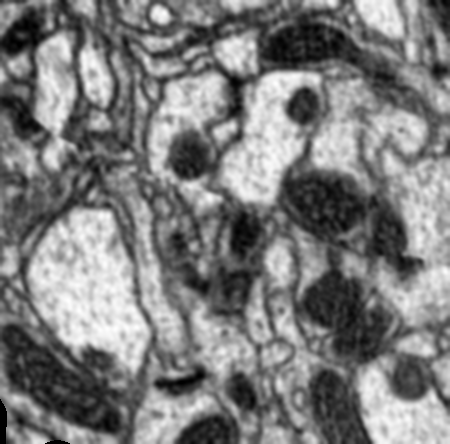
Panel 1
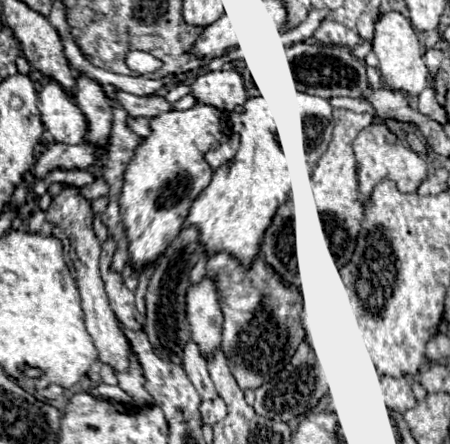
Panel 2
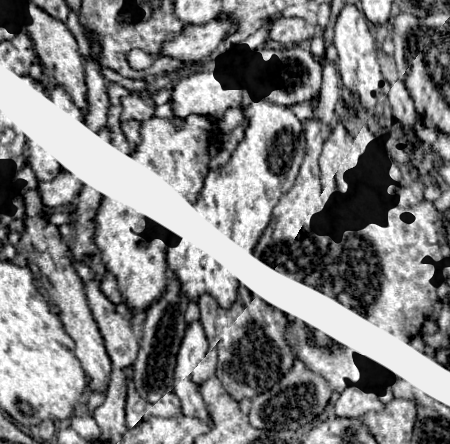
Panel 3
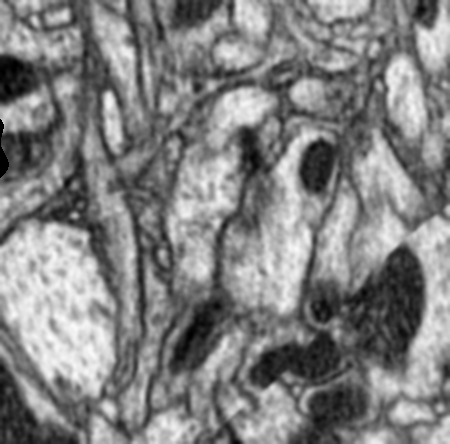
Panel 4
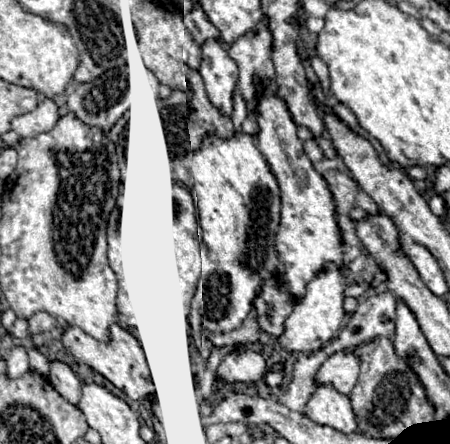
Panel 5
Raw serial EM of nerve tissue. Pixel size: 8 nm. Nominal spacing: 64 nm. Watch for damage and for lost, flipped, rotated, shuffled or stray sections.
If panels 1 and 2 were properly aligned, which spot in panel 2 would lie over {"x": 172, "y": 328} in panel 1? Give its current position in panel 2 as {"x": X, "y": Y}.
{"x": 118, "y": 354}

